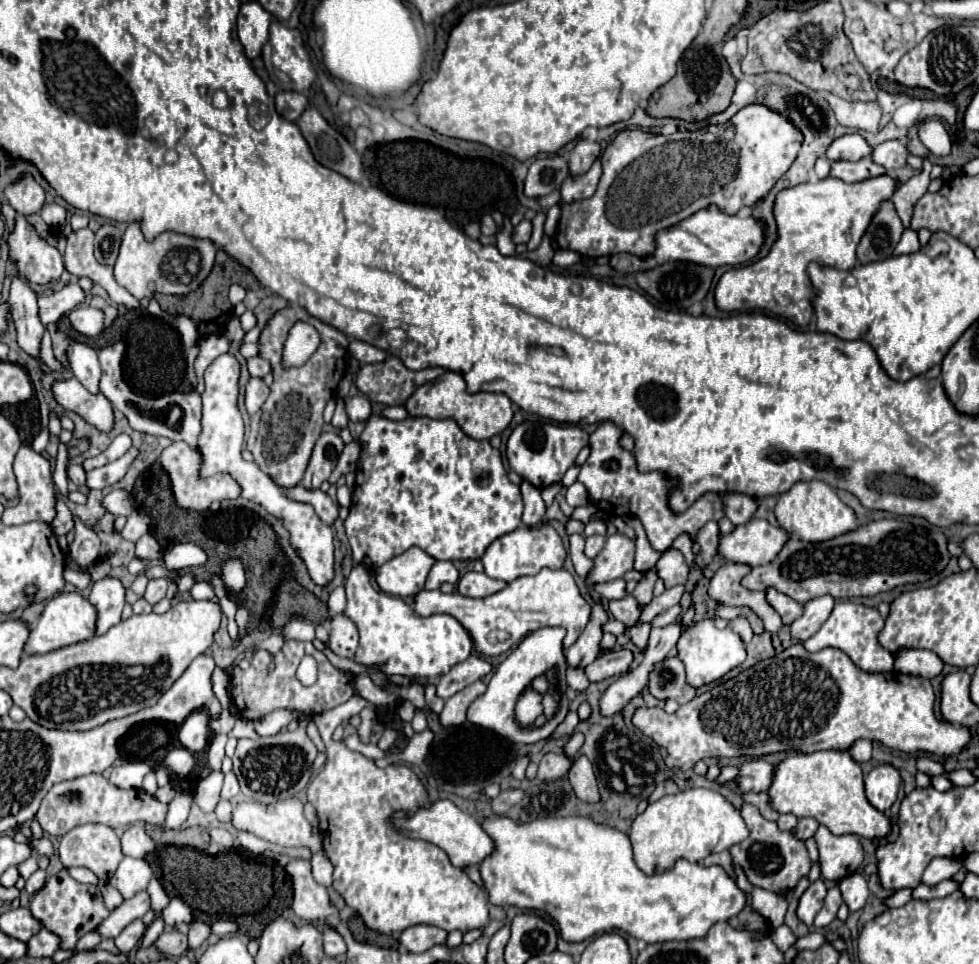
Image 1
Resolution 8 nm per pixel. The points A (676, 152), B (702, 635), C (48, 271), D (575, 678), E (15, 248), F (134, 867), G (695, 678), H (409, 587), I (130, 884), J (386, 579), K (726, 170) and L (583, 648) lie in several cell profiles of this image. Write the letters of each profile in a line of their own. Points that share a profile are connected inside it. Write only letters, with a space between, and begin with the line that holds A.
A K
B G
C E
D
F I
H J
L

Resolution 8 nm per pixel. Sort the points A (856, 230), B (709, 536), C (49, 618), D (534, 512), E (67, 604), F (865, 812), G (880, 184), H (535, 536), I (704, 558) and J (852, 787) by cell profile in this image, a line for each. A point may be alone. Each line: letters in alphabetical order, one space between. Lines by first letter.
A G
B I
C E
D
F J
H

